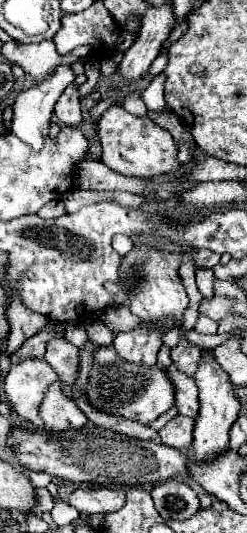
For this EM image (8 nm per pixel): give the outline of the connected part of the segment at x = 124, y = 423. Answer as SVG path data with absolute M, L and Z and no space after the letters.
M83 394L83 396L77 398L77 406L97 426L111 428L111 430L115 430L119 434L125 434L125 436L131 436L131 438L141 438L141 440L155 440L157 438L157 430L151 430L145 424L139 424L139 422L129 420L129 418L123 418L123 416L113 416L113 414L99 412L97 408L93 408L89 404L87 394Z

